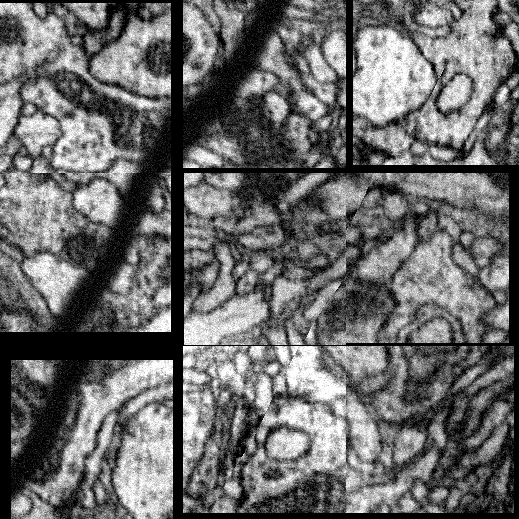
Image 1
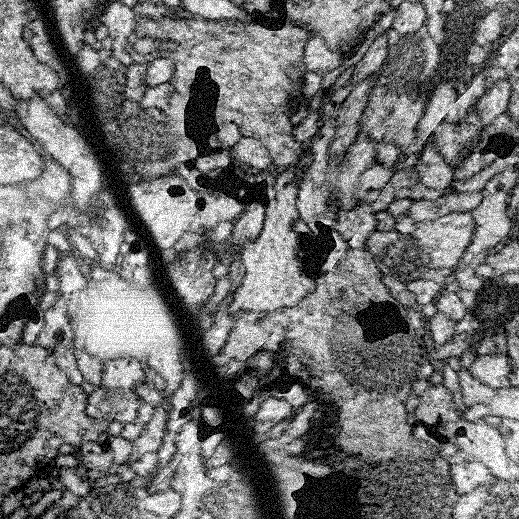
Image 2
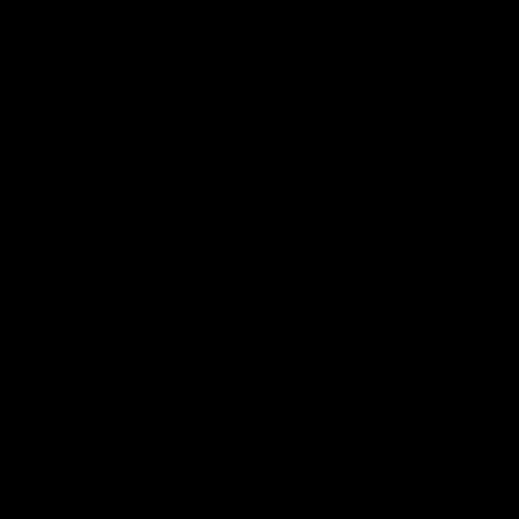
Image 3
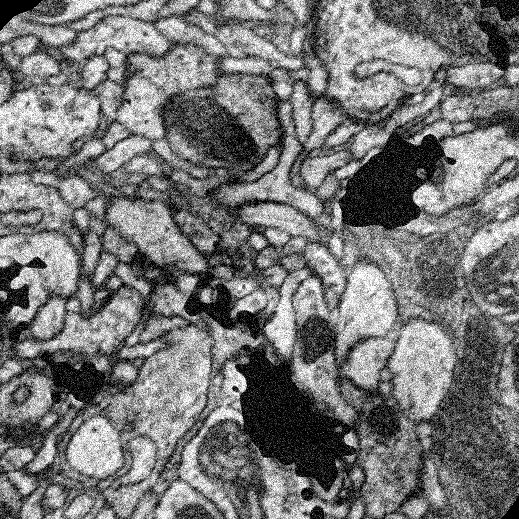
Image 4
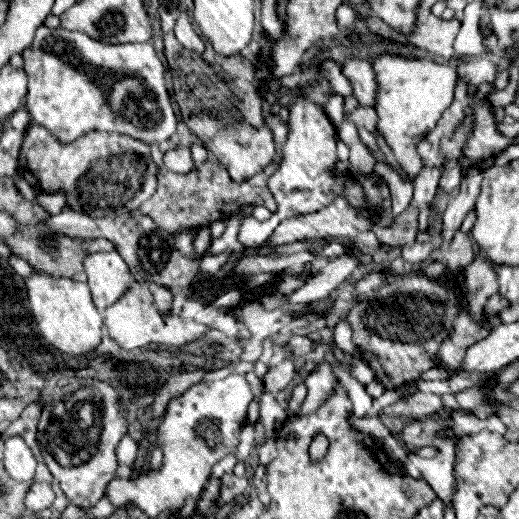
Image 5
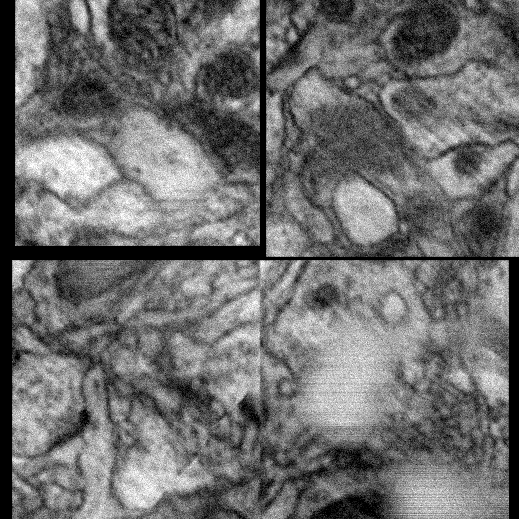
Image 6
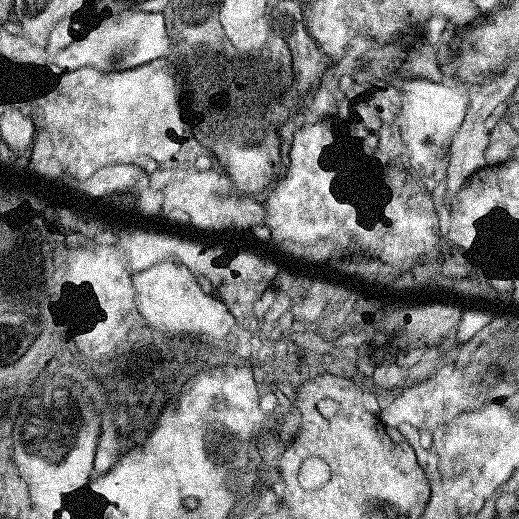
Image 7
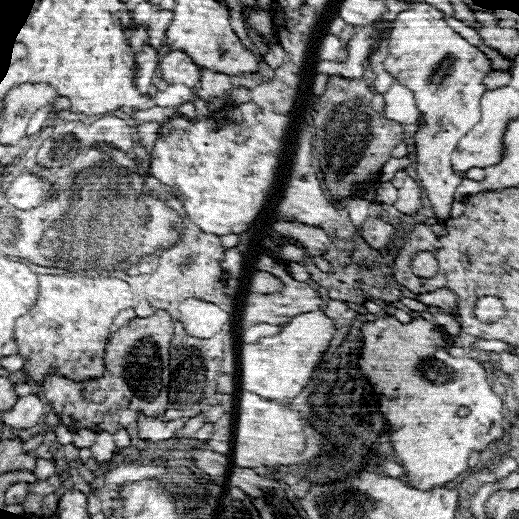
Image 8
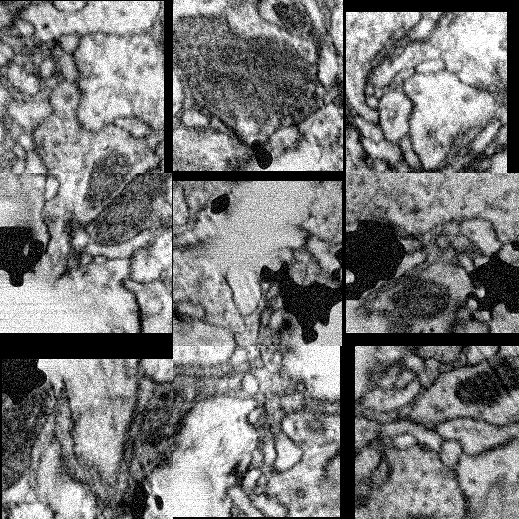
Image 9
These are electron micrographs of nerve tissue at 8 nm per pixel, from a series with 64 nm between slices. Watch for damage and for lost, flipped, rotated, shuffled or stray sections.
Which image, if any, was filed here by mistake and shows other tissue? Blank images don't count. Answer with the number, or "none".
2

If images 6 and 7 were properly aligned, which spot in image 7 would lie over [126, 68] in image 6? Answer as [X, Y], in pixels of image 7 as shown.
[84, 384]

